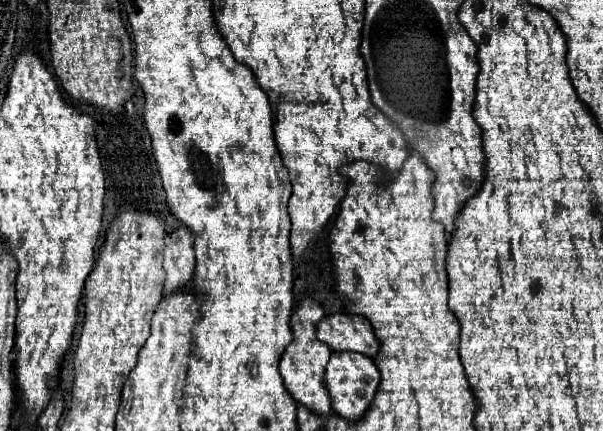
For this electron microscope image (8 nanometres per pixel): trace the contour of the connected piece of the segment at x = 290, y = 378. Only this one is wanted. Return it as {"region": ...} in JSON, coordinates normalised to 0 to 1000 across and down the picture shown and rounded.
{"region":[[[502,689],[493,703],[493,712],[483,731],[483,745],[479,745],[479,759],[486,768],[486,791],[469,814],[463,847],[466,847],[466,875],[473,884],[473,898],[496,940],[506,940],[509,949],[516,949],[529,963],[549,963],[552,954],[549,954],[549,940],[546,940],[546,912],[542,912],[539,889],[536,889],[539,847],[549,828],[549,810],[522,782],[522,754],[532,745],[536,731],[539,726],[536,726],[532,708],[519,703],[516,689]]]}

